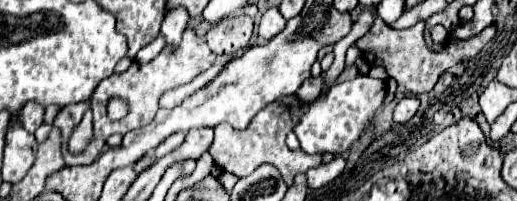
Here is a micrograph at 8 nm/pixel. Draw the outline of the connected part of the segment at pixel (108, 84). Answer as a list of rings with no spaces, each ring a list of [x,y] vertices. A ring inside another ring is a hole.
[[[185,29],[181,45],[179,45],[173,53],[161,51],[161,53],[159,53],[151,63],[147,63],[147,65],[141,65],[141,63],[135,61],[125,73],[121,73],[121,75],[111,75],[111,77],[103,79],[103,81],[97,85],[91,101],[73,103],[73,105],[63,107],[61,113],[57,115],[55,123],[53,123],[53,125],[57,125],[57,127],[61,129],[61,133],[63,133],[63,157],[65,157],[65,163],[67,163],[67,165],[89,165],[89,163],[93,163],[93,161],[101,155],[101,151],[103,151],[105,141],[107,141],[109,135],[113,135],[113,133],[125,135],[125,133],[129,133],[129,131],[133,131],[133,129],[139,129],[139,127],[149,125],[149,123],[153,121],[153,117],[155,117],[157,101],[159,101],[159,97],[161,97],[167,89],[173,89],[173,87],[179,87],[179,85],[185,85],[185,83],[193,81],[199,73],[207,71],[213,63],[215,63],[215,53],[209,51],[205,39],[201,39],[201,37],[199,37],[195,31],[191,31],[191,29]],[[113,97],[125,99],[125,101],[127,101],[127,107],[129,107],[129,113],[127,113],[123,119],[119,119],[119,121],[111,121],[111,119],[107,117],[107,103],[109,103],[109,99],[113,99]],[[89,107],[93,109],[93,137],[91,137],[91,141],[87,143],[87,147],[85,147],[79,155],[73,155],[73,153],[67,149],[67,139],[71,137],[73,127],[81,121],[81,115],[83,115],[85,109],[89,109]]]

